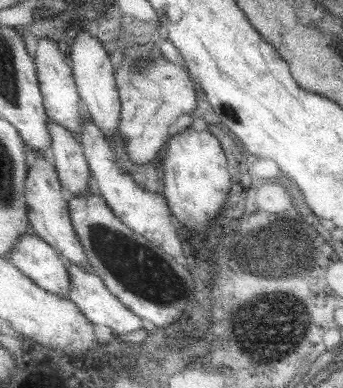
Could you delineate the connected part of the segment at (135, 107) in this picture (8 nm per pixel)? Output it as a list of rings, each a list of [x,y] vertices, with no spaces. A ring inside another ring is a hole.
[[[158,42],[137,44],[127,51],[123,62],[117,65],[116,78],[122,100],[119,135],[134,163],[150,163],[157,158],[157,152],[161,152],[161,148],[169,143],[169,126],[183,114],[192,116],[198,107],[195,80],[185,63],[180,66],[163,56]],[[142,62],[148,63],[140,67]]]

